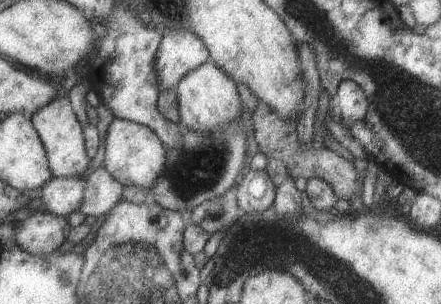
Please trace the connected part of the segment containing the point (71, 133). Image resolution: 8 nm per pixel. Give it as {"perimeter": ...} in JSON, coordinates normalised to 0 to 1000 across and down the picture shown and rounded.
{"perimeter":[[[154,316],[116,332],[111,345],[93,352],[84,372],[75,372],[66,385],[100,464],[111,543],[116,543],[125,582],[166,582],[166,576],[190,582],[206,563],[206,520],[197,510],[197,484],[193,484],[190,424],[170,382],[161,326]]]}

